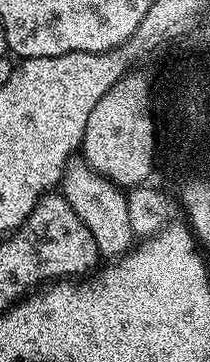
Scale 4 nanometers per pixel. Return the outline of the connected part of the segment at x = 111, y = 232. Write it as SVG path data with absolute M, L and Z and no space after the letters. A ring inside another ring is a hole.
M75 156L67 163L67 167L63 169L61 193L77 212L77 216L81 216L85 228L89 228L89 232L93 234L93 240L104 259L121 258L132 249L137 236L129 224L129 204L126 193L114 182L110 182L105 175L96 172L86 158Z

